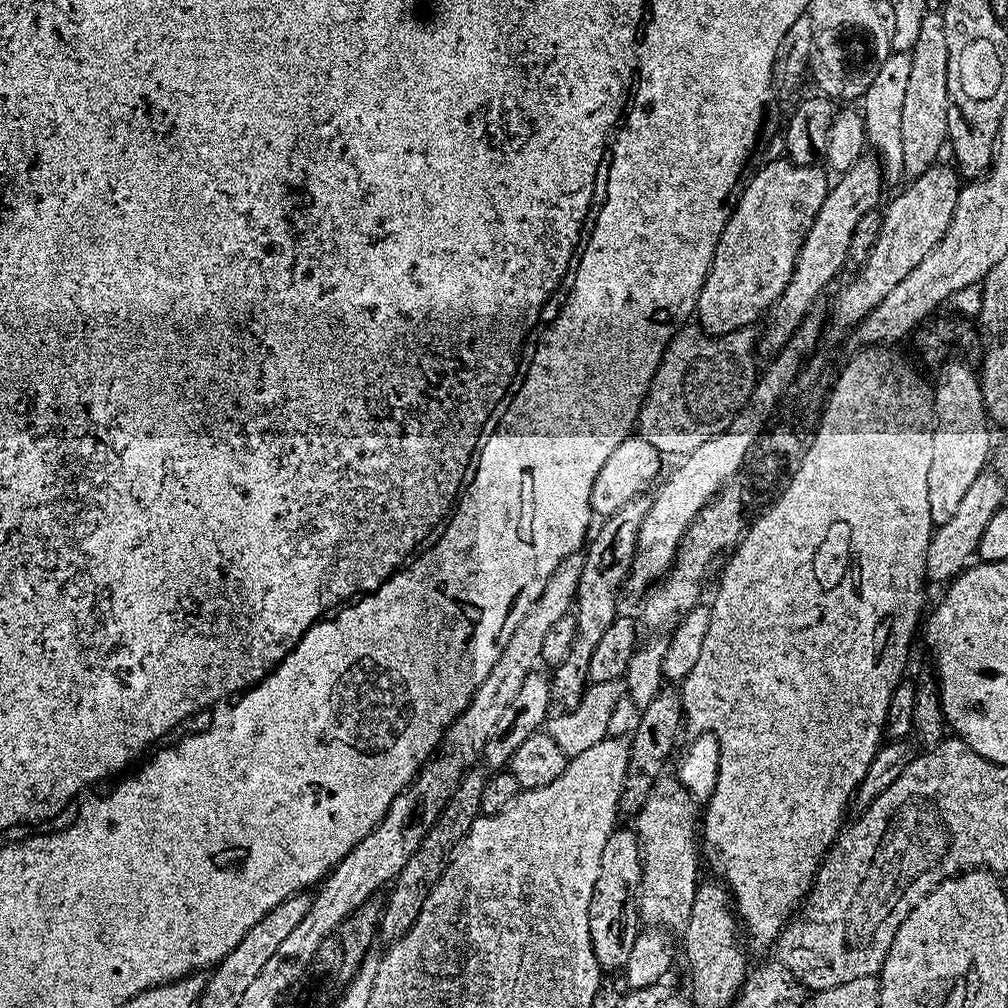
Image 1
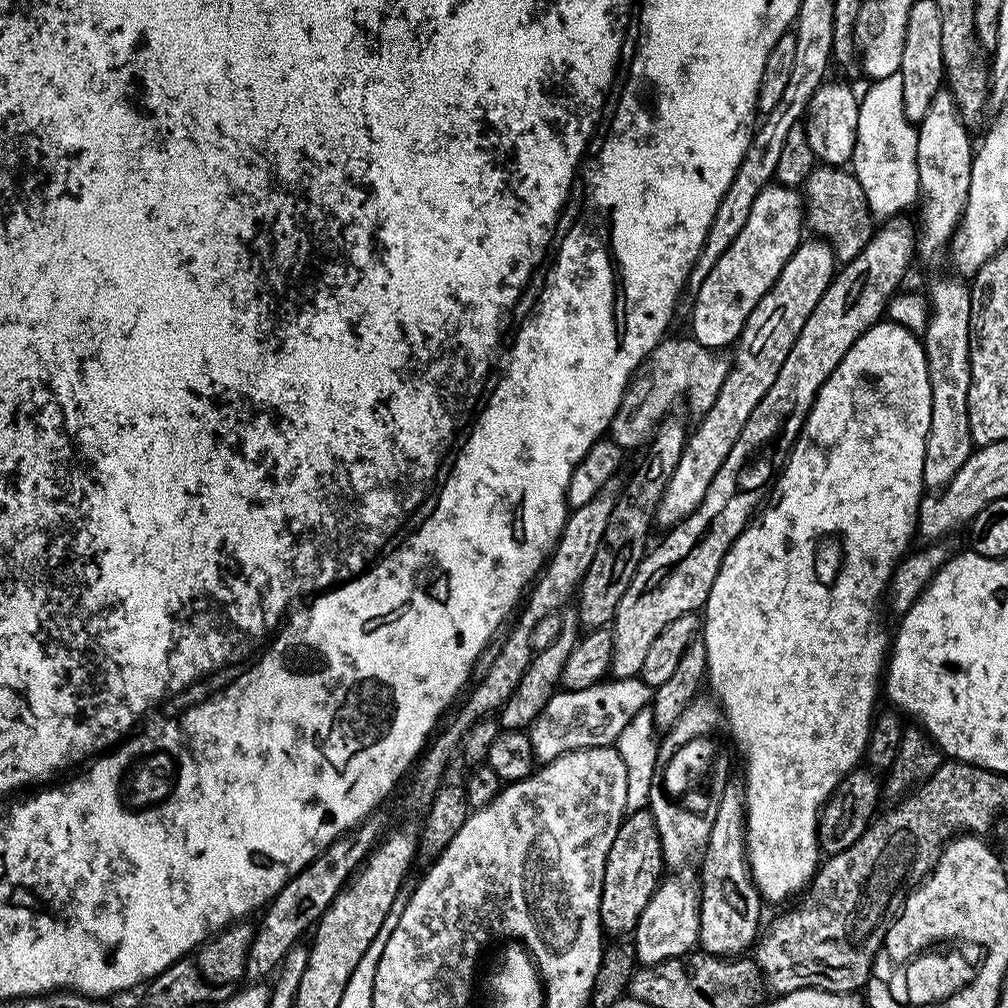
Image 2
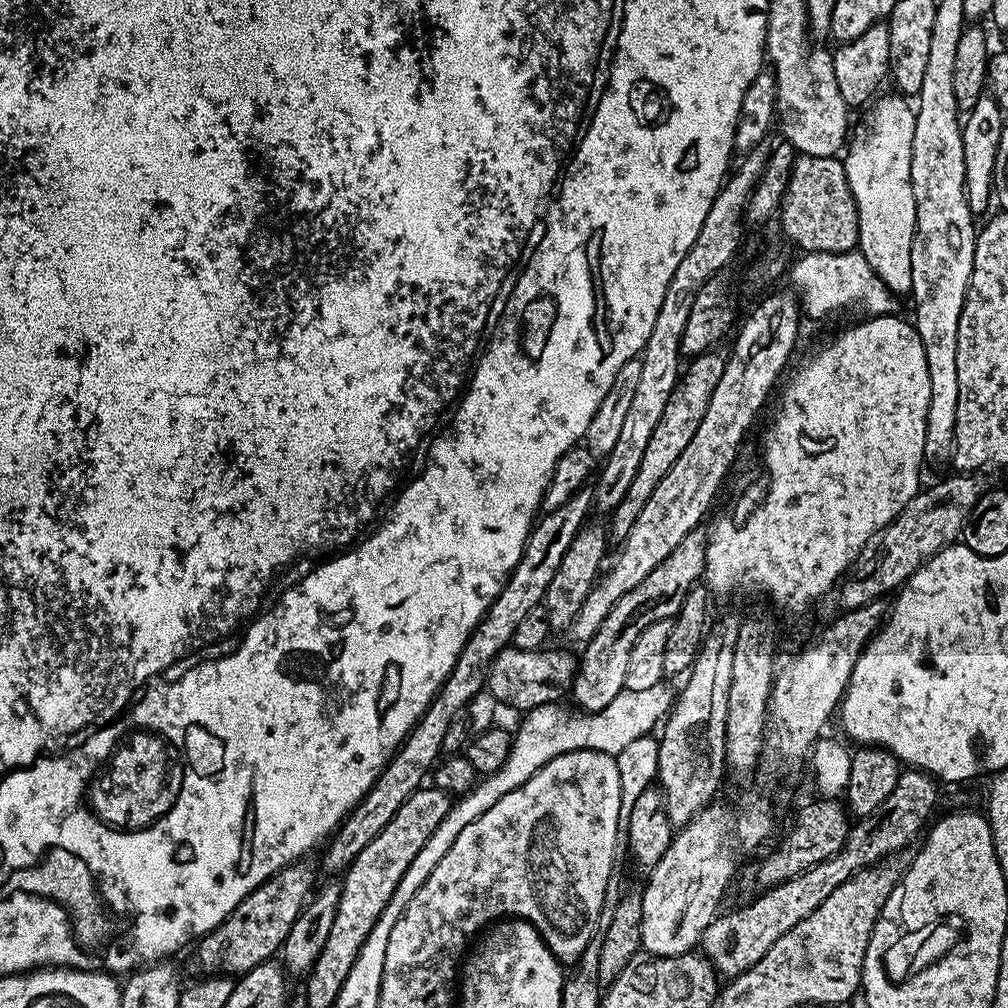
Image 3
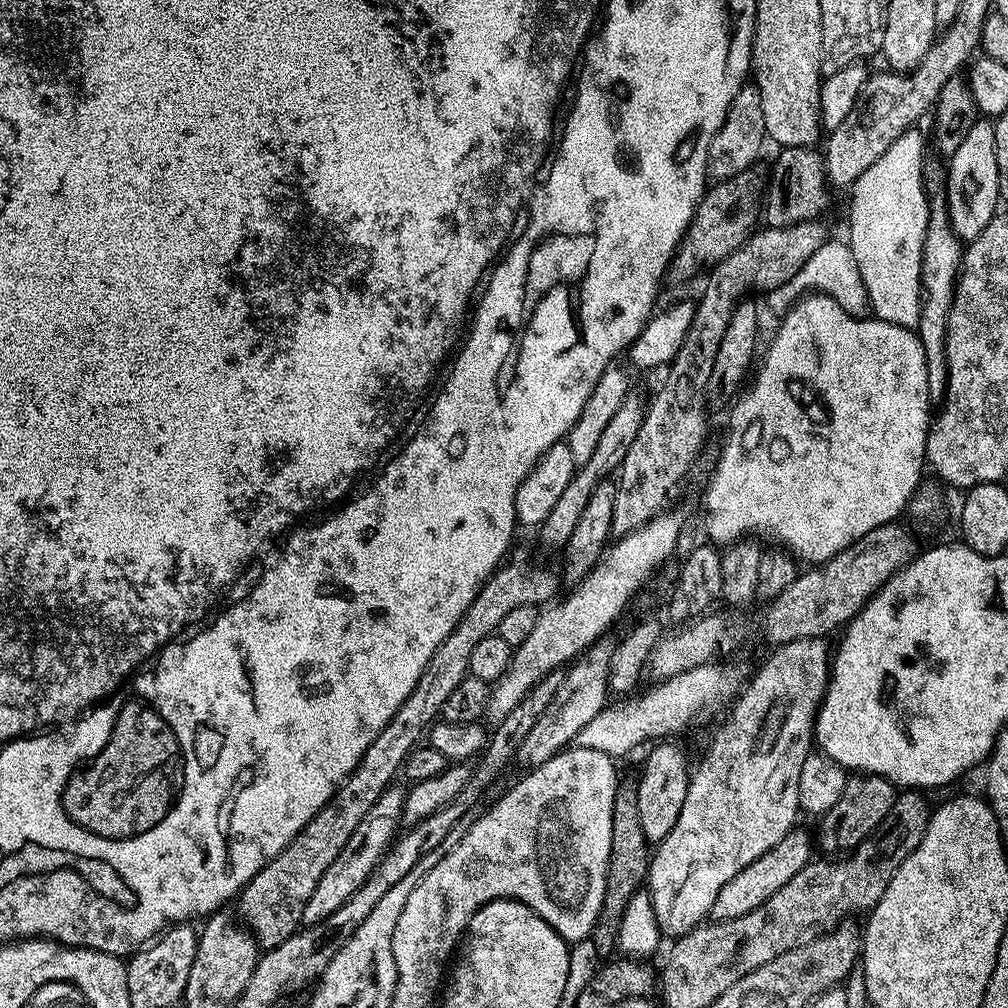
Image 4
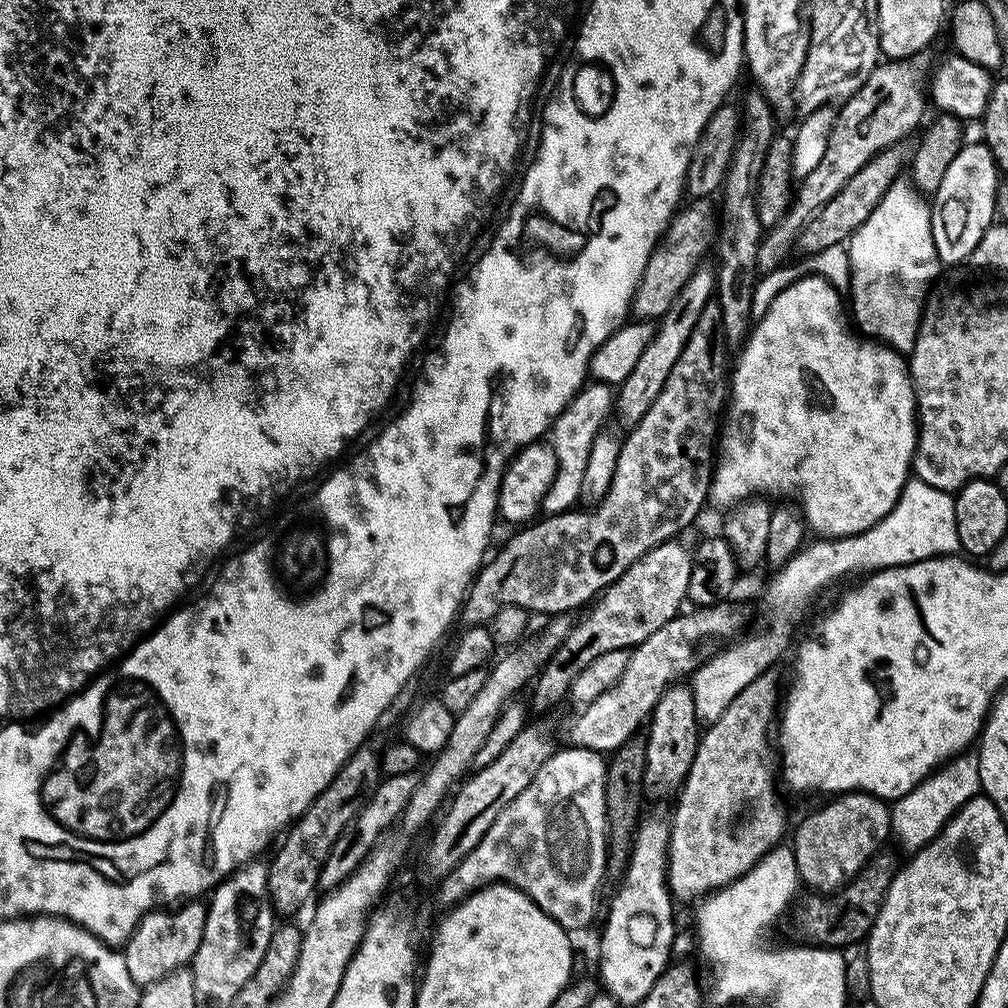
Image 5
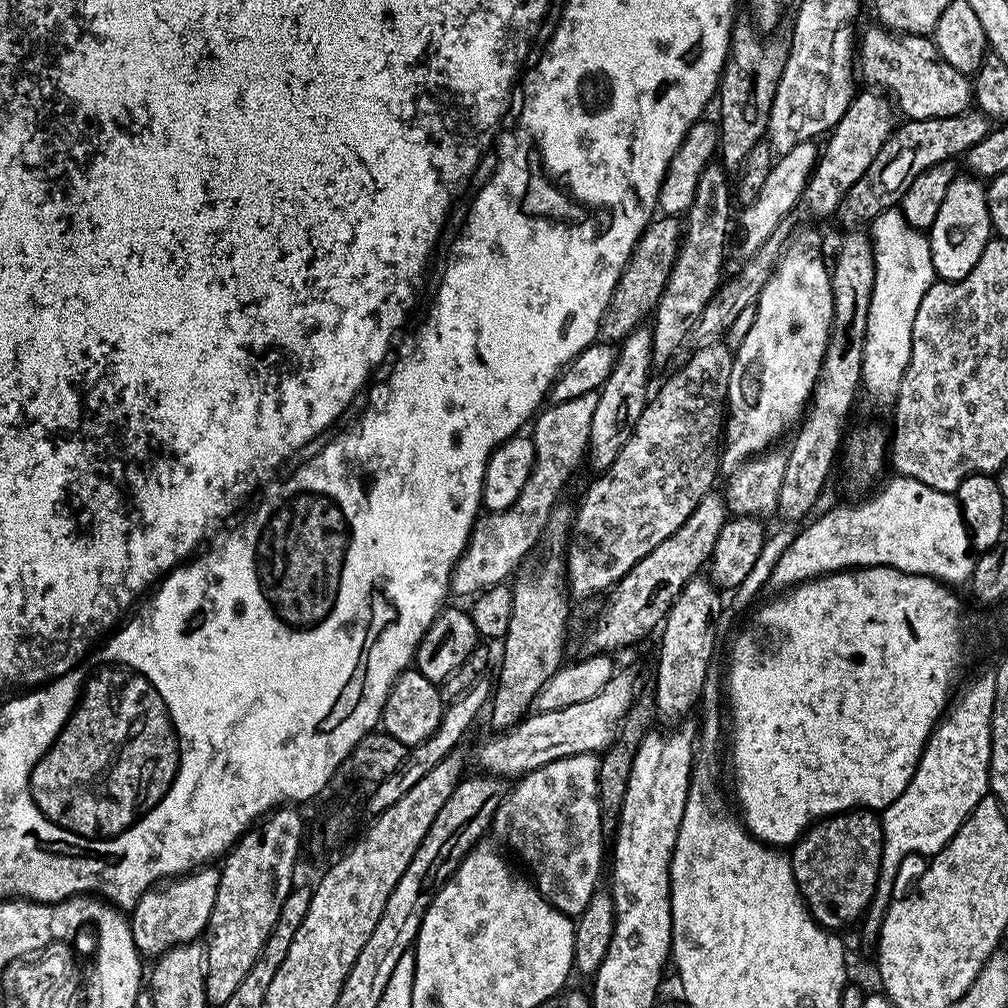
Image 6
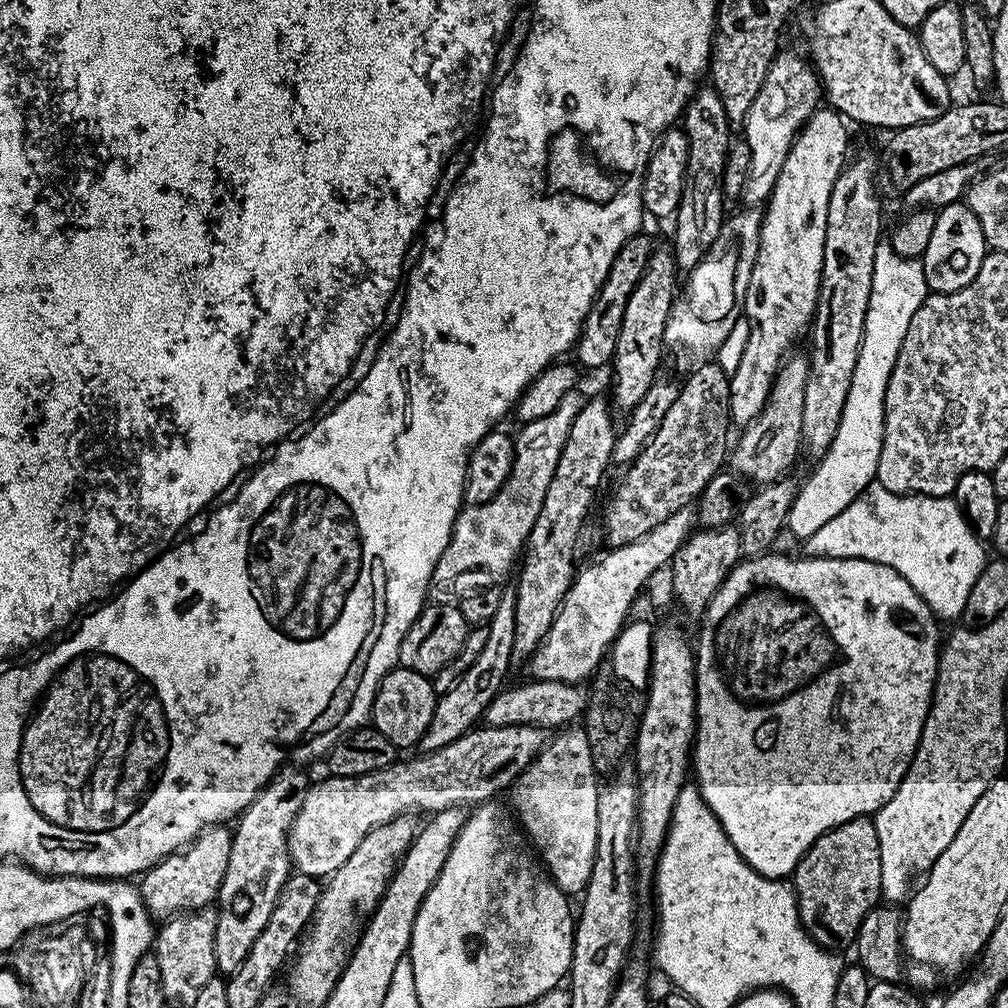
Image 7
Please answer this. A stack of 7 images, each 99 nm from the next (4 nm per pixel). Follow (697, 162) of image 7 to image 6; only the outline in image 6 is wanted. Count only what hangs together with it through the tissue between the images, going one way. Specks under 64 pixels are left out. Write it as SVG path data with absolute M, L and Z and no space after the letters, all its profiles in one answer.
M713 162L706 166L706 170L702 170L702 178L698 178L698 190L694 190L694 202L688 207L688 211L682 220L682 235L680 238L680 249L678 250L678 258L674 262L674 266L670 270L670 278L666 282L666 290L662 290L662 298L658 302L654 317L652 320L652 363L653 365L660 366L660 364L668 364L676 356L676 351L679 350L683 344L689 343L689 336L696 329L696 324L699 322L699 318L703 311L706 310L707 303L710 302L713 295L720 291L722 287L722 279L720 275L724 272L724 247L728 244L728 223L733 223L734 212L732 216L732 204L734 205L733 197L730 195L730 184L728 188L728 180L730 180L729 173L725 172L723 167L719 163Z

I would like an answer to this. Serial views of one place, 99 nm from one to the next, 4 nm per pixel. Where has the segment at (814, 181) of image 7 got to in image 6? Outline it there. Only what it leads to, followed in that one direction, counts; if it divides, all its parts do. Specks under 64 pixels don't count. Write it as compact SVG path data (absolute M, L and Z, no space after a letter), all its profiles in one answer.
M795 233L754 305L754 324L746 338L735 348L732 357L722 437L722 468L728 474L735 472L745 460L769 451L787 428L795 429L811 401L832 329L832 278L829 265L826 260L824 264L820 257L818 233Z

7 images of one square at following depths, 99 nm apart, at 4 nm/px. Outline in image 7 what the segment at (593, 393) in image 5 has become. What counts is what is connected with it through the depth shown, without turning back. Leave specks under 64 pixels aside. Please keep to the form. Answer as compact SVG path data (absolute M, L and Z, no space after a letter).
M580 390L568 392L562 402L558 402L558 407L546 414L546 418L525 424L519 429L520 433L515 433L516 457L510 478L506 478L502 490L498 490L490 502L461 507L452 527L450 542L442 558L438 558L434 577L437 585L448 584L475 568L484 572L504 572L512 563L517 563L527 545L530 530L534 530L538 510L542 510L542 501L546 499L550 478L554 478L562 446L566 446L566 434L570 434L570 426L574 426L574 418L578 418L578 410L582 410L585 399L585 393Z

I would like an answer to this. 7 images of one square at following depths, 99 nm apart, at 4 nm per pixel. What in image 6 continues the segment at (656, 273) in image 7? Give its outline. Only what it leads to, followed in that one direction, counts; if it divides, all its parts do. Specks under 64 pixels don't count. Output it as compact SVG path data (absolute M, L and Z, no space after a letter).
M641 326L619 341L614 370L610 370L610 378L606 378L606 382L598 390L600 397L598 407L594 409L594 419L590 422L586 451L586 464L593 468L593 473L605 472L610 466L614 466L614 458L622 454L622 446L626 446L650 399L648 379L651 378L652 371L652 330L651 327Z

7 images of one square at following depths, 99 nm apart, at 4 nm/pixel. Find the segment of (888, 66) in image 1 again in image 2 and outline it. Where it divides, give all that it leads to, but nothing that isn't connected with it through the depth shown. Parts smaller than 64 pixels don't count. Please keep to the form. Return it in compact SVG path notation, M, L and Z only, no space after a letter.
M899 72L890 74L890 78L873 80L867 86L869 88L865 90L864 96L862 92L859 97L858 138L854 142L850 168L858 178L873 217L896 218L904 214L912 203L915 205L920 196L918 128L906 118Z

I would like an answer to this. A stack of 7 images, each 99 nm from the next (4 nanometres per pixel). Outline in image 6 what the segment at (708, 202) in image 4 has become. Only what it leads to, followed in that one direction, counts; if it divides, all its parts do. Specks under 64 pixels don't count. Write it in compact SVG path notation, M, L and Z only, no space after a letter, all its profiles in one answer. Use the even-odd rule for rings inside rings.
M657 215L644 228L643 234L638 238L630 254L628 265L624 267L620 280L616 283L616 289L608 303L608 311L604 313L602 336L605 341L623 340L655 313L662 298L662 290L666 290L670 270L678 258L681 235L681 221L674 216ZM646 318L647 320L644 320Z

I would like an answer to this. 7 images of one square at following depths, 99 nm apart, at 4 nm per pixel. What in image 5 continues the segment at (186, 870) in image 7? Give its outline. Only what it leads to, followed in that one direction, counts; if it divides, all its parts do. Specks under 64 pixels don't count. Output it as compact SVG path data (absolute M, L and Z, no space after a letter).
M184 902L173 908L176 908L173 912L147 912L127 944L123 945L126 970L130 970L130 978L134 978L137 986L153 984L174 970L189 967L194 954L198 954L202 930L206 930L207 907L200 902Z

